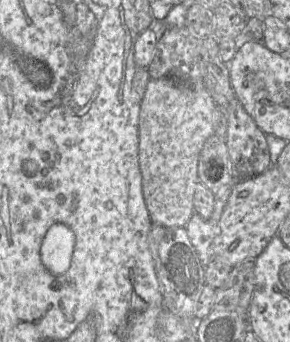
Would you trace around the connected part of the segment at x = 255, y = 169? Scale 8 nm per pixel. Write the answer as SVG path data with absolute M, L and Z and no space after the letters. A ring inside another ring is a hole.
M236 98L226 108L228 147L233 182L240 182L264 173L273 164L266 134Z

